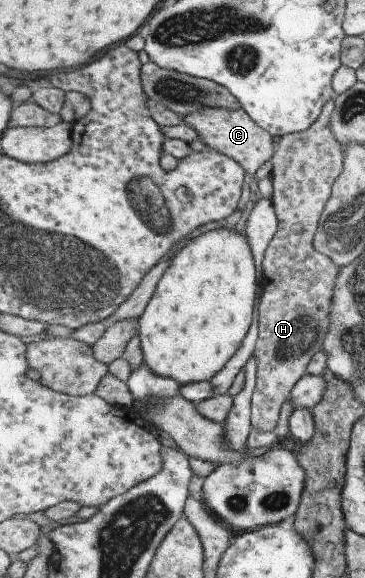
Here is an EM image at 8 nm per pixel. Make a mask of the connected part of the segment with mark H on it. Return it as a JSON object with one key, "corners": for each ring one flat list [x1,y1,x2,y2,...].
{"corners":[[330,100,321,116,305,132,290,134,277,139,277,151,273,157,273,193,271,199,279,217,278,231,270,242,263,261,264,293,259,309,259,338,253,357,257,361,257,384,251,409,253,427,260,431,274,431,280,417,282,405,293,392,294,386,307,373,313,357,323,351,323,343,329,328,330,306,333,300,335,281,342,267,337,266,327,254,320,253,314,245,320,228,320,220,329,199,333,195,337,178,345,167,345,147,338,141,333,128,332,114,335,100]]}

